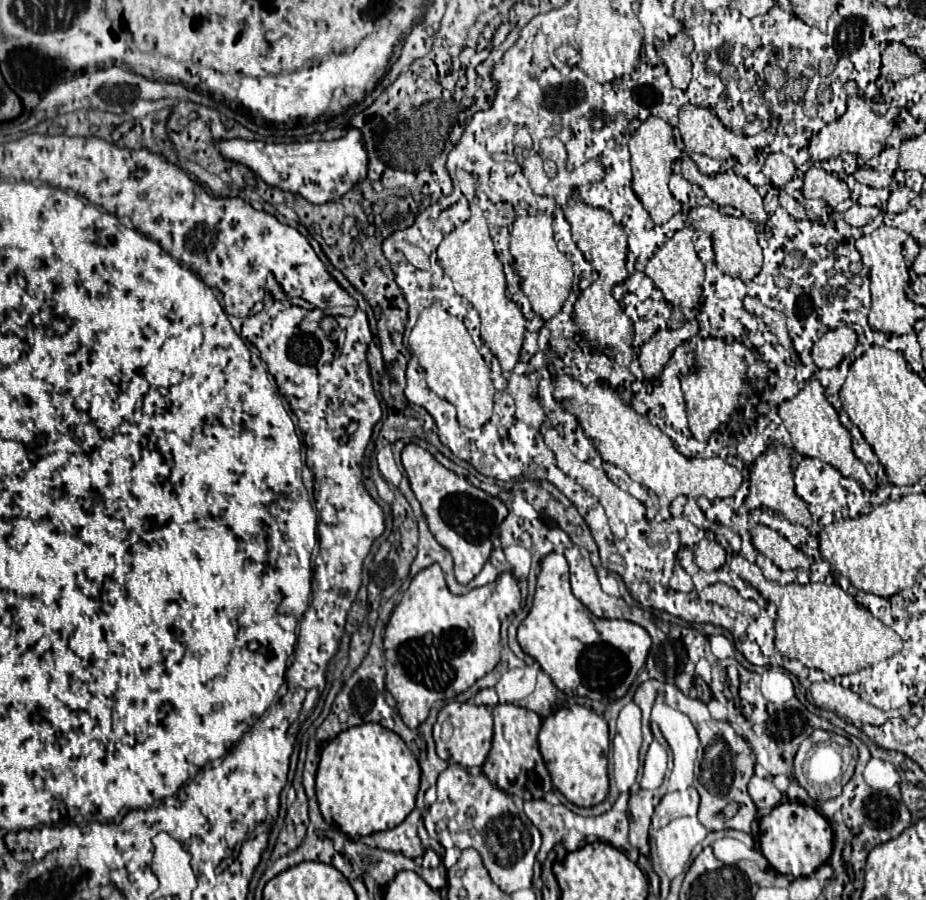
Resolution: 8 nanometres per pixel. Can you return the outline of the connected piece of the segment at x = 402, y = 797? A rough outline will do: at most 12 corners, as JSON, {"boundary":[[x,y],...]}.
{"boundary":[[381,724],[321,750],[317,800],[349,838],[395,828],[421,768]]}

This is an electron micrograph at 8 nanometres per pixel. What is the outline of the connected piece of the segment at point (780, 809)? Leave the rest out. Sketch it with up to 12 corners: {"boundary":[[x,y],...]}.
{"boundary":[[781,802],[759,818],[759,848],[777,872],[809,876],[831,856],[815,808]]}

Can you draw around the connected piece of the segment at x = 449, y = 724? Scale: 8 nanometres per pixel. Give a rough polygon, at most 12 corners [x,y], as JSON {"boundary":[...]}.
{"boundary":[[451,702],[439,710],[437,754],[483,766],[491,708]]}

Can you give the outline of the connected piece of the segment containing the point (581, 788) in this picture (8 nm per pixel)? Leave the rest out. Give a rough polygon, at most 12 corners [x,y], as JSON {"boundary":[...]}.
{"boundary":[[557,708],[539,730],[553,786],[575,806],[609,792],[608,724]]}

